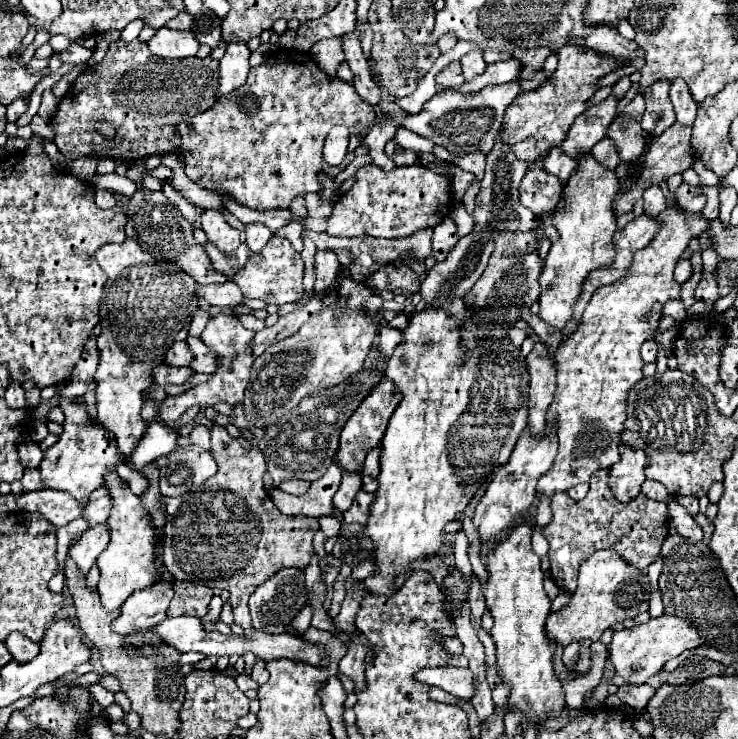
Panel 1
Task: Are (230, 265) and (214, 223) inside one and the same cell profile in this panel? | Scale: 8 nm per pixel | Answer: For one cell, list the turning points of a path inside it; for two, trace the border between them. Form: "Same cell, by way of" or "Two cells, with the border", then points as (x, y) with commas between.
Two cells, with the border (208, 241), (211, 241), (220, 251), (223, 251), (224, 253), (231, 253), (232, 251), (238, 249), (238, 247), (240, 247), (242, 243)

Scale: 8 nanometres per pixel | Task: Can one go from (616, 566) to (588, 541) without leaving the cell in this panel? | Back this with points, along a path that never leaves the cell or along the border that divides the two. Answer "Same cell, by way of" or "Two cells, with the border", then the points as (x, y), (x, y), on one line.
Two cells, with the border (572, 594), (576, 592), (578, 586), (580, 565), (590, 555), (599, 550), (614, 550), (629, 564), (641, 570), (647, 570)

